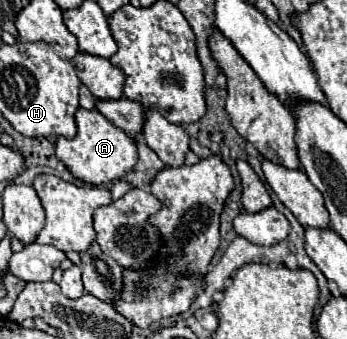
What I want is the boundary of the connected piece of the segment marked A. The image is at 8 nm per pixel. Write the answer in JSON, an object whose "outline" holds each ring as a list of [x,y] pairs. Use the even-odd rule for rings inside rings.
{"outline":[[[79,108],[75,114],[75,120],[77,120],[77,136],[73,140],[59,138],[55,144],[57,158],[69,168],[69,172],[75,178],[93,186],[105,186],[133,172],[139,160],[139,154],[137,154],[135,140],[129,134],[113,126],[113,122],[109,122],[99,110]]]}

